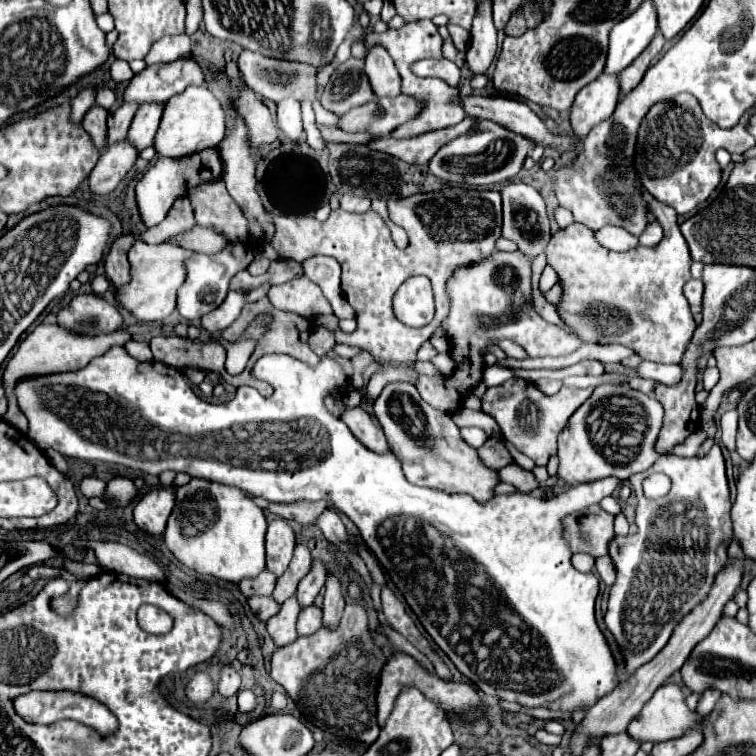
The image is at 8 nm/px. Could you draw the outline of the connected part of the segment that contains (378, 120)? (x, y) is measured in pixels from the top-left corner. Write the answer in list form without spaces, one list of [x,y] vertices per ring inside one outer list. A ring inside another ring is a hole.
[[[407,94],[395,98],[377,98],[341,116],[341,128],[347,132],[371,132],[387,136],[403,122],[417,118],[423,106],[425,104],[419,98]]]

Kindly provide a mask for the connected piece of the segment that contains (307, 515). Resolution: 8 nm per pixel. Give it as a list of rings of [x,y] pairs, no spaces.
[[[253,498],[261,508],[269,508],[269,512],[285,518],[285,520],[293,520],[301,526],[315,526],[317,518],[325,512],[327,502],[295,502],[295,504],[273,504],[273,502],[263,502],[261,498]]]

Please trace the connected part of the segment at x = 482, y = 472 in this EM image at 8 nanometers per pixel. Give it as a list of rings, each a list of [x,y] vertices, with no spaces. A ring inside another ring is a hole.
[[[387,384],[375,400],[375,418],[383,426],[389,450],[401,460],[405,478],[417,486],[429,486],[443,492],[463,492],[477,502],[487,504],[501,482],[499,472],[485,466],[475,448],[465,440],[461,444],[459,428],[449,414],[429,406],[413,384]]]

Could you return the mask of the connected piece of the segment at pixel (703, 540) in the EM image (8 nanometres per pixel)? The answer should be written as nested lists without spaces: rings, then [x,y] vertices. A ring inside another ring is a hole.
[[[713,446],[703,458],[661,456],[655,466],[631,476],[629,484],[637,494],[635,524],[647,534],[615,536],[609,542],[609,556],[617,568],[617,582],[609,594],[605,626],[621,648],[625,672],[633,674],[639,666],[657,656],[681,618],[707,598],[715,574],[723,568],[723,562],[727,562],[725,552],[733,538],[733,528],[725,460],[719,446]],[[653,472],[663,472],[673,482],[669,496],[661,500],[647,500],[641,490],[641,482]],[[659,516],[667,520],[667,526],[659,524]]]

